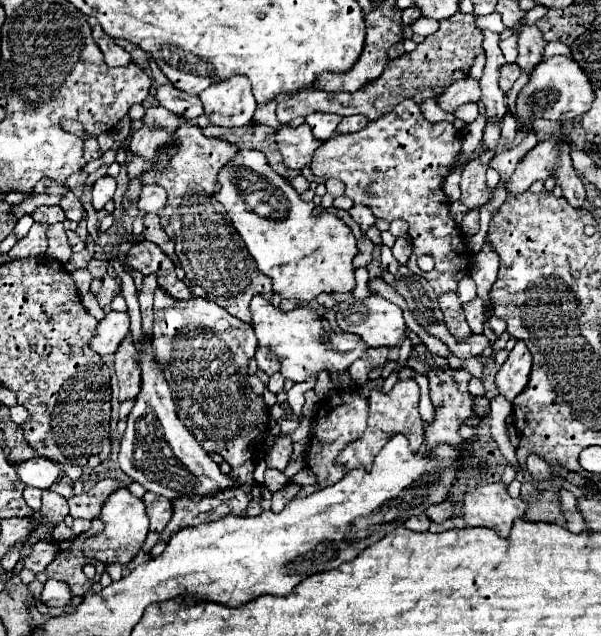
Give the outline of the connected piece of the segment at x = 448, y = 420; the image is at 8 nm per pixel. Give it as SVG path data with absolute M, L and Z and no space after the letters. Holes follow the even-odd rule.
M434 367L428 375L428 383L430 383L430 397L432 397L432 405L434 405L434 421L428 423L426 427L426 455L432 453L432 449L436 449L436 445L442 445L442 443L448 443L452 447L458 447L458 453L466 451L464 443L466 439L460 437L458 429L466 423L468 417L472 417L474 413L474 403L466 403L466 401L460 401L460 393L468 393L468 383L472 379L472 375L466 371L466 369L440 369L440 367ZM438 375L448 375L452 385L438 385Z

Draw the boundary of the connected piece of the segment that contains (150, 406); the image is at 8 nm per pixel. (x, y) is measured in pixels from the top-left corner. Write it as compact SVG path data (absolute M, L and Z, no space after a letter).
M142 339L144 355L140 359L142 367L142 389L136 397L136 405L128 415L128 427L120 441L118 465L120 469L146 491L158 493L172 499L190 495L210 495L232 485L232 479L220 471L220 467L208 457L194 435L180 423L176 407L172 401L170 387L154 361L152 343Z

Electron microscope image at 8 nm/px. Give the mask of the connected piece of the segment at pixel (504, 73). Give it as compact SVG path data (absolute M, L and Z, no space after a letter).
M516 63L504 65L504 67L500 69L500 87L502 87L502 91L508 93L518 77L520 77L520 67L518 67Z

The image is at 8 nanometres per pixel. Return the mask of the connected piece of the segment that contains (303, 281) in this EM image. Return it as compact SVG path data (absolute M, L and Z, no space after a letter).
M240 151L238 157L236 157L236 163L232 159L232 163L228 163L220 175L218 175L218 181L222 185L222 189L214 195L216 201L220 201L224 205L224 209L228 211L236 231L240 233L240 237L244 239L250 255L256 259L258 263L258 269L268 275L272 281L274 281L274 293L278 293L282 299L298 299L298 301L310 301L314 297L318 297L320 293L348 293L348 291L354 291L356 287L356 279L354 279L354 257L358 255L358 247L356 247L356 239L352 235L352 231L348 229L348 225L338 219L336 215L332 213L314 213L314 203L306 203L300 199L300 195L290 187L290 183L286 183L286 179L278 177L276 173L272 173L272 183L276 185L276 189L280 189L284 193L284 197L290 201L290 211L288 211L288 217L284 221L272 221L272 219L264 219L260 215L256 215L254 211L248 211L246 207L246 201L244 201L244 189L240 187L240 179L246 177L246 171L244 175L240 173L242 169L248 169L248 167L268 167L266 165L266 157L258 151Z

